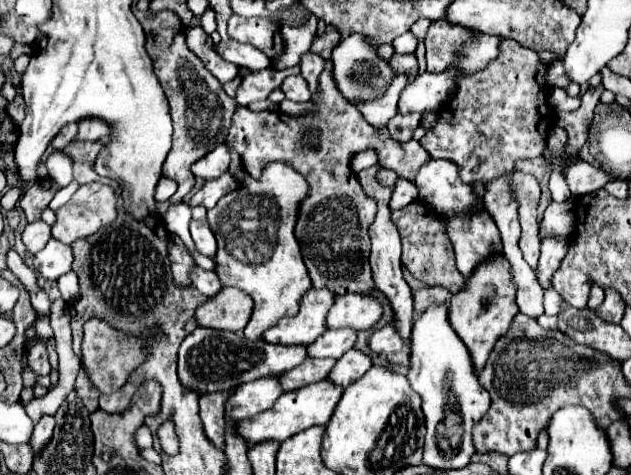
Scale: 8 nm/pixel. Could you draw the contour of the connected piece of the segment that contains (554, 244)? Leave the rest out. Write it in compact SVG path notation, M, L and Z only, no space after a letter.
M544 238L542 240L542 254L540 254L540 260L538 260L538 270L536 270L536 276L542 284L544 290L550 290L550 282L552 282L552 276L554 272L558 270L562 258L566 256L566 250L568 250L568 240L566 238Z

